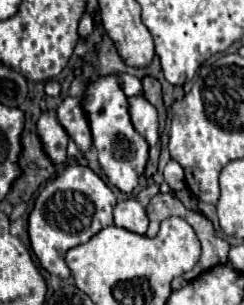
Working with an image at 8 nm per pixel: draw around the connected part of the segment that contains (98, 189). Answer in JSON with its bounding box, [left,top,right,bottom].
[28,165,116,279]

